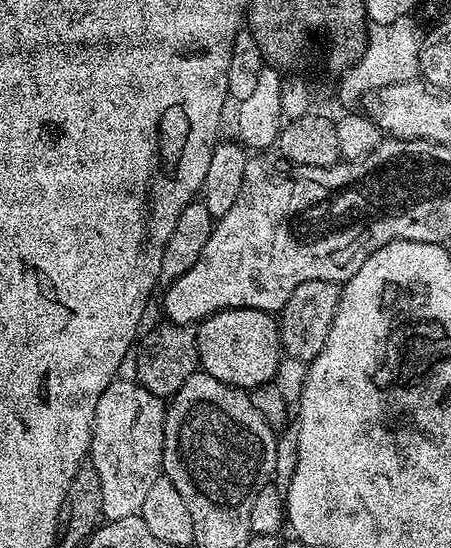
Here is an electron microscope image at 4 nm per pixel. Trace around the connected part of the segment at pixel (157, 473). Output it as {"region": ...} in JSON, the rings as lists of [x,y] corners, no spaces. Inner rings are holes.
{"region":[[[115,379],[110,386],[106,386],[106,390],[98,398],[92,425],[90,463],[98,472],[98,479],[102,484],[101,510],[105,521],[137,515],[141,511],[146,494],[150,491],[150,486],[162,476],[165,411],[165,401],[150,394],[150,390],[146,390],[136,380]]]}

